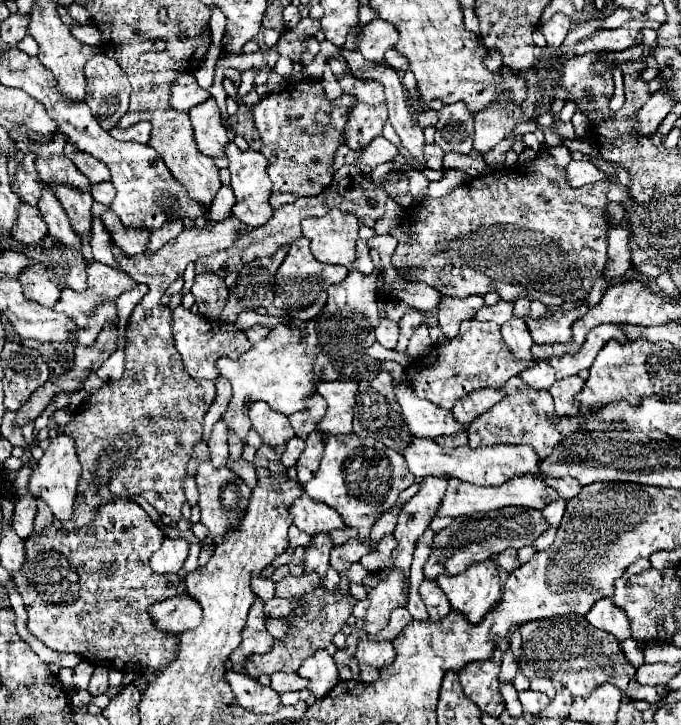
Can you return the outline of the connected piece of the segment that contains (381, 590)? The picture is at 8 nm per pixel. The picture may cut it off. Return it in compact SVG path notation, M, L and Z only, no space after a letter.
M392 569L386 581L380 581L374 589L366 587L368 593L368 611L364 615L364 631L376 635L386 627L390 611L396 607L406 607L404 595L404 577L400 571Z

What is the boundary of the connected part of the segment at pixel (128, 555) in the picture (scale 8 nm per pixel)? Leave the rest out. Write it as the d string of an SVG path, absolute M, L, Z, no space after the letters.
M122 497L102 503L96 509L92 523L82 529L64 531L52 525L40 533L32 533L24 541L26 561L12 575L28 611L28 631L50 649L72 651L84 661L122 673L164 669L176 657L178 637L158 629L148 611L156 601L178 593L180 577L158 575L150 569L148 559L162 545L162 541L164 533L148 517L148 513L134 501Z

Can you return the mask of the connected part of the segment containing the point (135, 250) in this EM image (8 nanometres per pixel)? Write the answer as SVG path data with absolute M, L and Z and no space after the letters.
M108 209L100 219L102 219L104 227L110 231L114 245L116 245L126 257L144 253L146 241L148 241L148 237L150 237L150 231L148 231L148 229L124 227L122 221L118 219L118 215L116 215L112 209Z

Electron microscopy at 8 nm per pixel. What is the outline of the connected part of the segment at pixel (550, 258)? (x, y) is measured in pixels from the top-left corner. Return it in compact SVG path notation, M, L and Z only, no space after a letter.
M540 151L528 165L528 171L502 169L490 175L474 177L452 193L440 199L422 199L414 207L408 207L400 217L400 223L390 233L398 239L398 247L392 255L394 267L406 279L418 279L442 295L470 297L496 291L506 301L518 301L526 297L538 299L546 305L562 305L568 301L584 299L592 283L602 277L602 269L608 263L608 191L610 181L596 181L584 187L572 187L566 177L566 169L556 165L556 159L548 151Z

